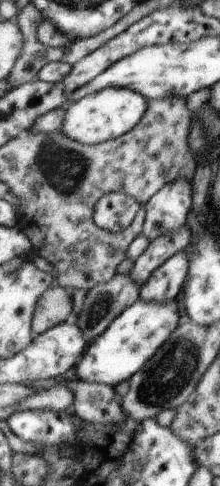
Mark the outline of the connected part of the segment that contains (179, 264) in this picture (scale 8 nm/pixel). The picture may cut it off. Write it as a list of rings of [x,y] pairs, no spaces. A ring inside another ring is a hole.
[[[188,246],[168,257],[148,279],[148,283],[139,289],[142,301],[174,301],[178,298],[186,277],[188,277]]]

